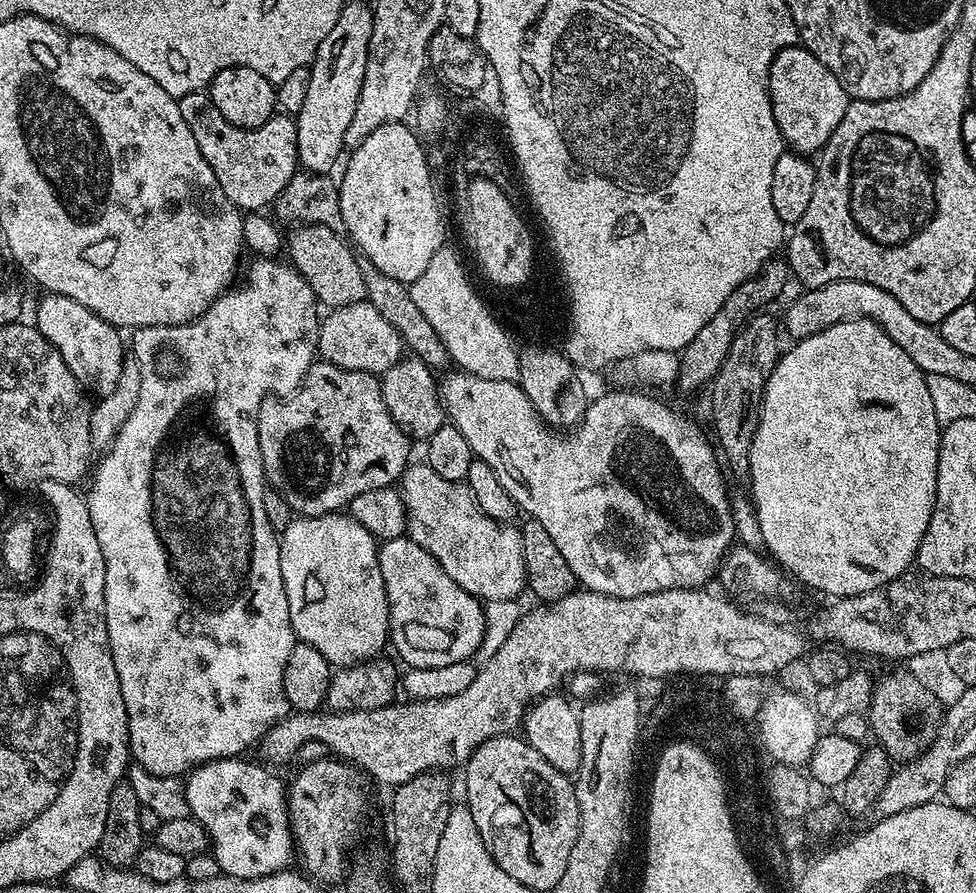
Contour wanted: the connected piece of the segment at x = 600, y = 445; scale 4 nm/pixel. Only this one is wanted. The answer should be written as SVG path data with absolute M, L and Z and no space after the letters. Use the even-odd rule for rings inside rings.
M460 370L455 373L448 381L442 384L442 399L444 401L444 410L447 419L455 424L458 430L462 430L462 435L466 437L466 442L470 442L472 455L477 460L486 462L494 474L506 486L510 498L518 505L519 511L525 517L542 522L544 529L550 533L550 538L554 538L554 546L562 550L562 558L566 558L566 566L576 575L577 581L587 591L597 592L603 596L617 596L618 598L634 598L642 594L658 592L661 588L699 588L703 589L708 579L717 575L720 565L728 555L736 540L736 527L732 517L732 501L730 491L724 485L725 473L722 470L721 461L718 459L717 449L713 441L704 437L704 432L688 416L683 416L680 412L675 412L668 404L663 404L660 400L655 400L652 396L643 396L645 394L640 390L608 390L604 396L591 401L584 409L584 419L575 425L571 430L557 430L548 424L536 412L530 398L516 382L498 382L497 380L487 380L477 376L469 376L467 372ZM652 472L656 476L672 476L676 480L676 488L664 480L652 480Z

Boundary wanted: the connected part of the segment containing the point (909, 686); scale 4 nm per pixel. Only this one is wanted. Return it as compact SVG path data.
M907 670L877 679L872 690L872 703L866 711L868 724L876 735L873 736L875 743L883 746L892 762L907 762L919 756L935 736L941 715L941 701L920 682L919 676L912 676Z

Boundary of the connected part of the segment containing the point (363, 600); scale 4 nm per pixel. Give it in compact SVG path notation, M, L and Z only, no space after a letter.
M343 511L327 512L324 516L300 516L294 518L286 526L286 530L280 536L280 565L282 566L282 582L286 586L286 598L290 606L290 622L296 631L299 643L310 644L327 658L333 666L347 666L357 664L365 660L373 659L373 656L383 644L387 645L390 640L390 629L388 627L388 595L386 586L382 582L382 570L380 569L380 549L377 537L372 535L366 526L357 522L351 514Z

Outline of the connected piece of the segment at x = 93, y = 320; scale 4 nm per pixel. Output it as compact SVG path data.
M48 294L36 308L34 327L44 333L44 337L62 354L66 366L84 385L89 393L97 397L110 394L114 386L118 386L118 374L122 374L122 362L126 355L126 344L120 341L121 333L113 324L108 324L95 316L82 302L74 302L74 298Z

